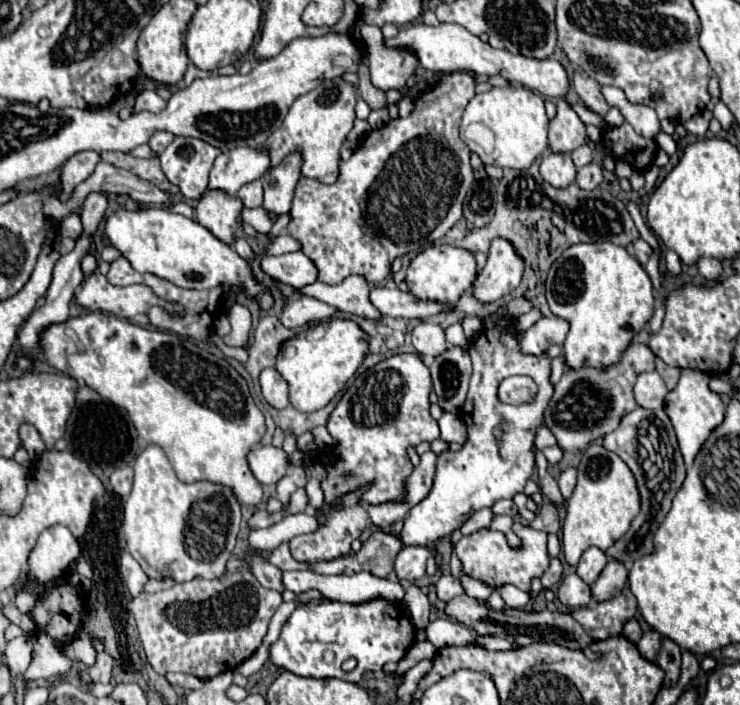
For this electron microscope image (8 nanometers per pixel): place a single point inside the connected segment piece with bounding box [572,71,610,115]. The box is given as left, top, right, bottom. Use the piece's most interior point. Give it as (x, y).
(588, 90)

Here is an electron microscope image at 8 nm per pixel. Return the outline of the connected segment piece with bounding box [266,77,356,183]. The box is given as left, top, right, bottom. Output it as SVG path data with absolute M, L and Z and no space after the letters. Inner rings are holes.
M342 77L324 79L314 91L298 97L290 107L288 115L284 117L284 123L266 141L266 147L270 149L272 157L272 167L278 165L288 153L302 151L304 155L302 175L320 179L322 183L334 183L338 177L340 147L356 119L354 107L356 107L356 89Z

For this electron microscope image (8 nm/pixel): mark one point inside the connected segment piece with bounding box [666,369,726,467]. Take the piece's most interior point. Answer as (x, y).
(694, 410)

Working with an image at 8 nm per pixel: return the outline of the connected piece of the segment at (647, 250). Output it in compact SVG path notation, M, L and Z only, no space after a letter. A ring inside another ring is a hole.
M636 239L632 245L634 245L634 257L640 261L640 265L646 265L648 257L652 255L652 247L644 239Z

